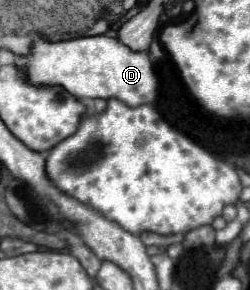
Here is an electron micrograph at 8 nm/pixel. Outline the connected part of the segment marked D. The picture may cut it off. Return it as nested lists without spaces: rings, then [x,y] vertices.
[[[78,37],[70,41],[38,41],[32,45],[32,53],[18,57],[16,65],[26,71],[26,77],[34,85],[60,85],[78,99],[120,99],[130,107],[154,103],[158,93],[158,77],[148,51],[132,51],[116,37]]]

